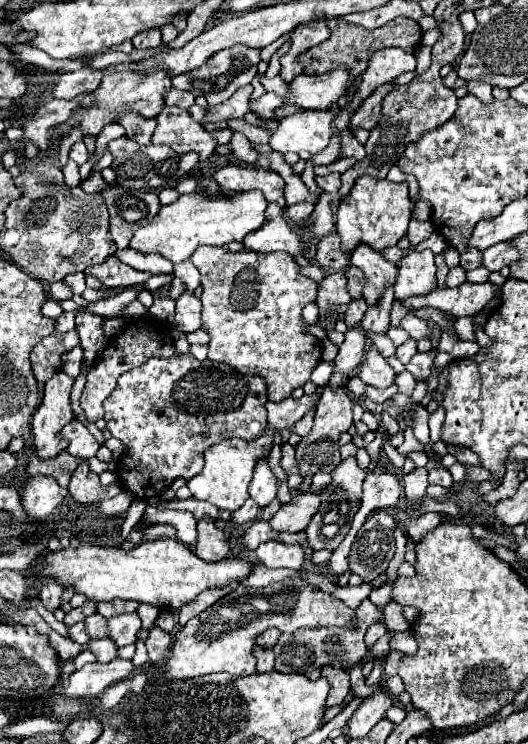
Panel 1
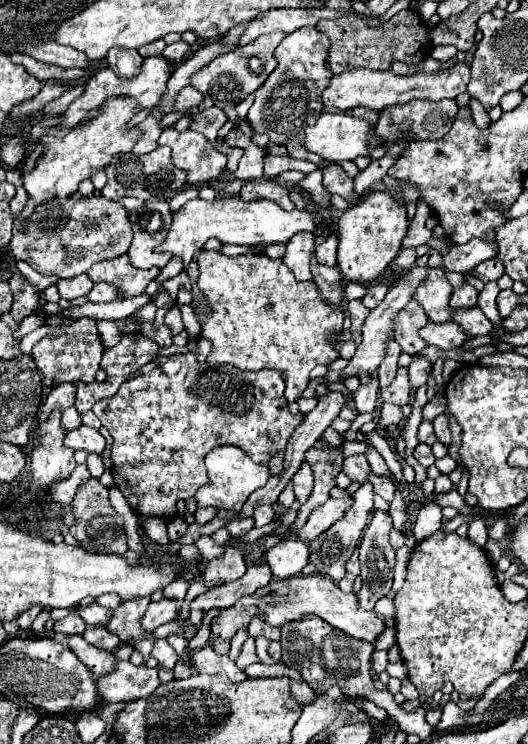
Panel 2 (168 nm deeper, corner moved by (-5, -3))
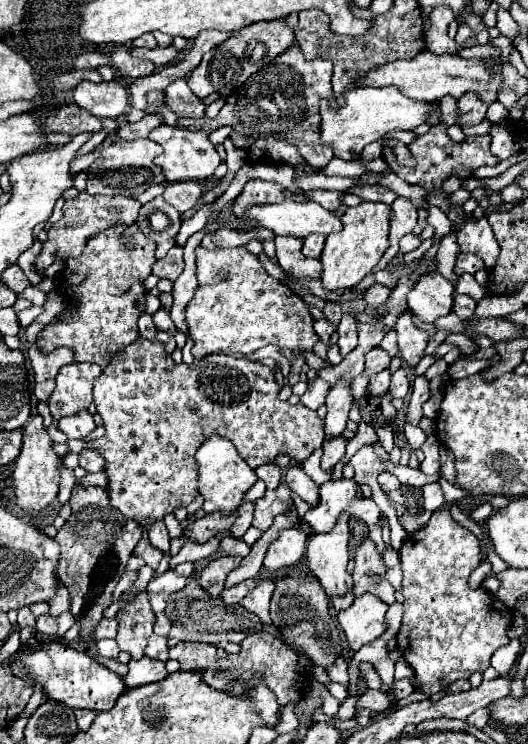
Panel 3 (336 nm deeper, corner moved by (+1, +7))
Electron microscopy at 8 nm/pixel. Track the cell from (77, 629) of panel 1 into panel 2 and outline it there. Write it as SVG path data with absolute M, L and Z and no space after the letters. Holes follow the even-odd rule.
M89 626L89 628L85 630L83 638L85 638L89 644L93 644L93 646L97 646L97 648L101 648L101 650L115 650L115 648L119 646L119 636L111 634L109 630L103 630L103 628L91 628L91 626Z

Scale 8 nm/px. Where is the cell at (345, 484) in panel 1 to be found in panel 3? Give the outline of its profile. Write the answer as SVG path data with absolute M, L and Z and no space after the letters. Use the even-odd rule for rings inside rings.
M349 512L337 518L331 532L315 534L307 544L307 568L315 574L329 596L345 594L353 582L351 574L345 570L349 562Z

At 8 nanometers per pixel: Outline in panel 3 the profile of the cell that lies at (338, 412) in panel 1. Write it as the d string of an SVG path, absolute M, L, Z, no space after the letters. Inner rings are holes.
M373 348L369 354L367 354L367 362L365 362L365 370L363 370L363 376L373 376L385 368L389 368L389 362L391 362L391 356L383 350L383 348Z

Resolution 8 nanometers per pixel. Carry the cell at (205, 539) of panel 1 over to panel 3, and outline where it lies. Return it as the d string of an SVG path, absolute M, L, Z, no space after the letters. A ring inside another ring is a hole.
M219 556L217 560L211 560L201 572L199 572L199 584L201 588L205 588L211 596L219 596L223 590L223 582L225 576L239 566L241 558L239 556Z

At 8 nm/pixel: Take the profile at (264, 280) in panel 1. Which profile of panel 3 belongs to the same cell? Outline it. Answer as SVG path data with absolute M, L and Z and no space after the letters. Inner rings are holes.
M197 246L195 254L197 254L199 286L195 290L195 296L191 298L191 302L185 308L189 336L195 342L193 356L195 358L203 358L207 354L243 354L243 356L247 356L247 354L263 348L265 344L289 348L293 354L291 372L289 372L287 382L283 384L283 388L279 392L279 398L287 400L291 396L291 388L299 382L299 372L301 372L301 366L305 364L303 352L313 350L313 346L319 342L319 336L313 330L315 320L311 316L309 306L285 282L269 276L267 270L263 268L263 264L259 262L259 258L255 254L251 254L245 246L213 248L213 250Z

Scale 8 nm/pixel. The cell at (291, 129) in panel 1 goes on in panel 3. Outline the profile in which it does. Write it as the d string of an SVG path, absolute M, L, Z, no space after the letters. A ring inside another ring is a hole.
M393 86L345 90L343 104L337 102L337 108L333 108L329 100L321 100L321 144L331 146L337 158L353 160L367 144L383 138L389 130L413 130L423 124L431 110L433 108L427 106L427 102L411 100Z

